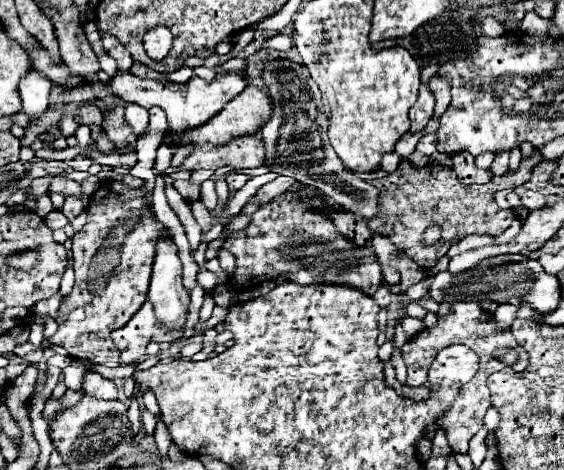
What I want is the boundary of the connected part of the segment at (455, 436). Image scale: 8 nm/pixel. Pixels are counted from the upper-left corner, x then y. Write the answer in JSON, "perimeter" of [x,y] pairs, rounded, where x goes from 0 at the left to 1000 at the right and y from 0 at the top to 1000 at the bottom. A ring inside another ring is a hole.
{"perimeter":[[[851,789],[833,815],[816,828],[805,862],[777,891],[777,904],[791,913],[794,943],[805,964],[830,964],[833,930],[855,909],[858,879],[869,866],[869,832],[862,823],[865,794]]]}

